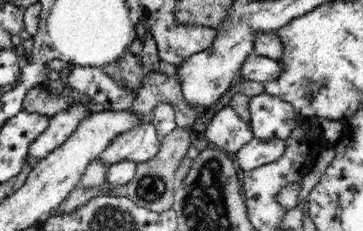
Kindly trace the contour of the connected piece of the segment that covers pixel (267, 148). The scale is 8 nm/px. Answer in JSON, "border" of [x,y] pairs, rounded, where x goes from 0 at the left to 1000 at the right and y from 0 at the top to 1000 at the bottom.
{"border":[[[697,593],[642,671],[642,684],[667,740],[691,745],[708,723],[760,697],[782,662],[788,632],[785,606],[777,602]]]}

